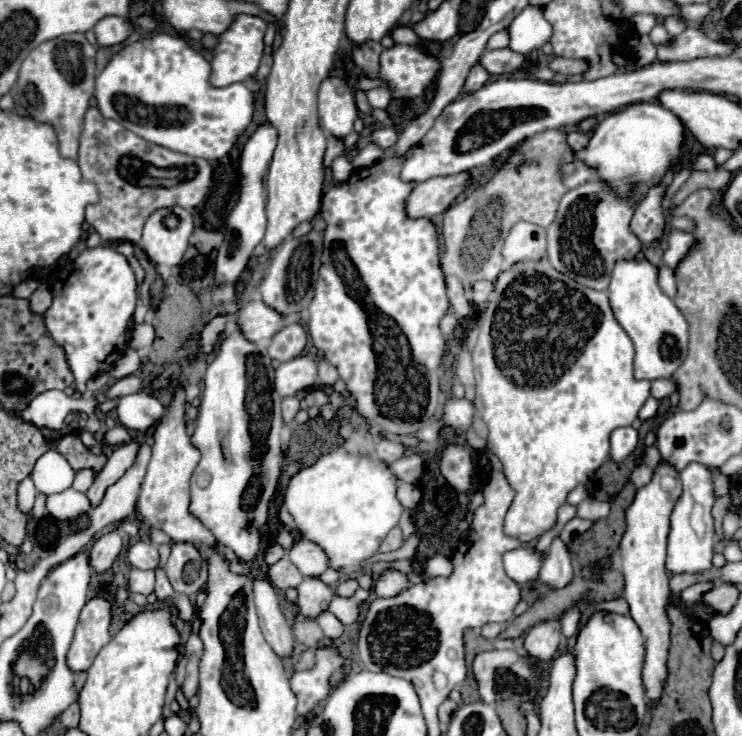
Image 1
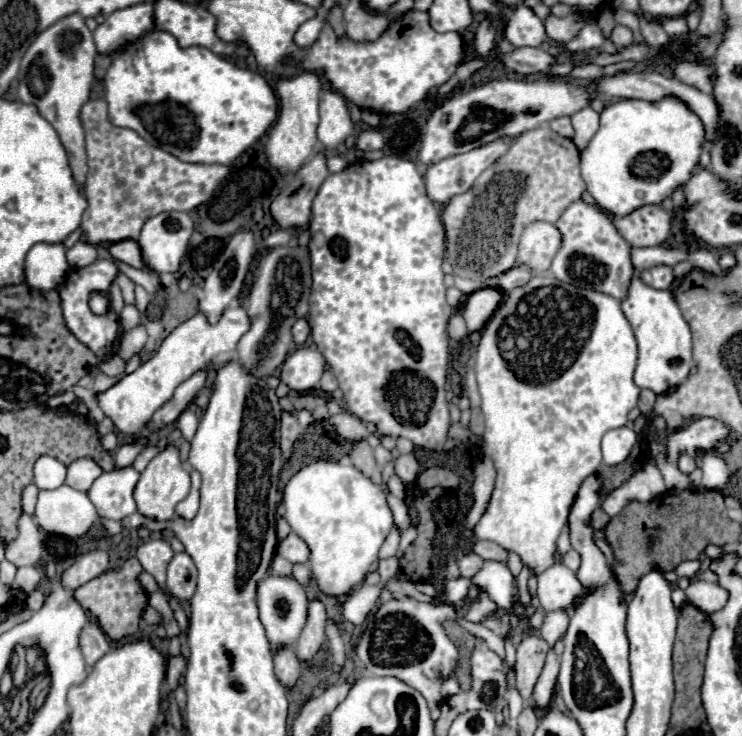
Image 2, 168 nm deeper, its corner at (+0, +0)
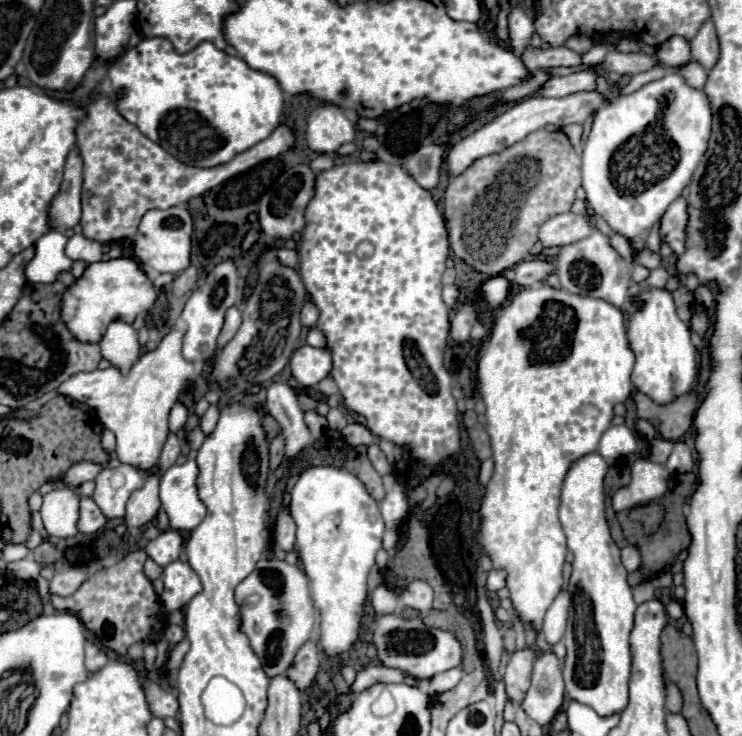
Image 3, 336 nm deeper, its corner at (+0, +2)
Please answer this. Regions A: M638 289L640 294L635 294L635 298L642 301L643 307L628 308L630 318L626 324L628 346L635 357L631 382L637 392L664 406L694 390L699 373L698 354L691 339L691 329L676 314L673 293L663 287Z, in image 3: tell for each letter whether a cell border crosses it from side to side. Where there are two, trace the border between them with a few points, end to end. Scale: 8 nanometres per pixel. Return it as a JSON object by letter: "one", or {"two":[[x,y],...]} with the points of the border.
{"A":"one"}

